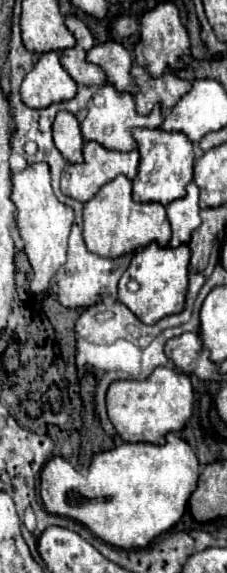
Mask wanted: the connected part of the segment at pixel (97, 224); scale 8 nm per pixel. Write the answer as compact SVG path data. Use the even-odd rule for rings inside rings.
M117 176L107 182L91 200L83 204L83 242L89 252L103 258L117 258L133 254L151 242L167 246L171 238L171 224L167 224L165 206L143 204L131 198L131 180Z

